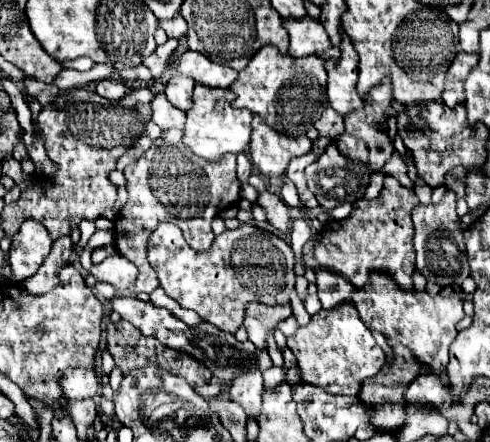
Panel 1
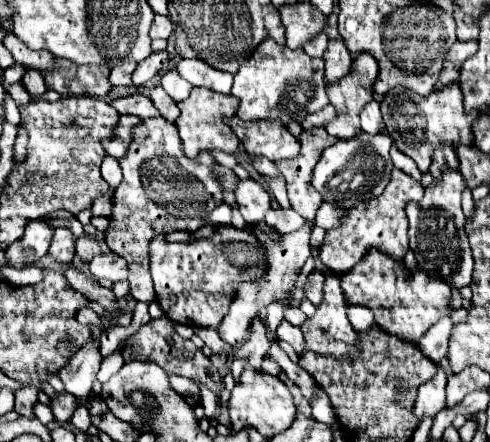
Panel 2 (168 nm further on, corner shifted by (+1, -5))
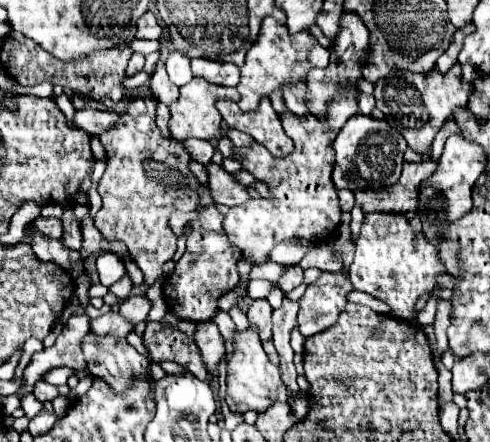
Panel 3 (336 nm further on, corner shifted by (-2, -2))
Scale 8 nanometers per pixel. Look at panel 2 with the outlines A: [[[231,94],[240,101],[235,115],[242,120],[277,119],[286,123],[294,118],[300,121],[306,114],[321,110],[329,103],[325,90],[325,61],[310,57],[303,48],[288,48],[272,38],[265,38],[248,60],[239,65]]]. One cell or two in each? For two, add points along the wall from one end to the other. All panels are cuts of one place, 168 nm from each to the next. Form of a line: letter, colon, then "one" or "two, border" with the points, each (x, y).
A: one

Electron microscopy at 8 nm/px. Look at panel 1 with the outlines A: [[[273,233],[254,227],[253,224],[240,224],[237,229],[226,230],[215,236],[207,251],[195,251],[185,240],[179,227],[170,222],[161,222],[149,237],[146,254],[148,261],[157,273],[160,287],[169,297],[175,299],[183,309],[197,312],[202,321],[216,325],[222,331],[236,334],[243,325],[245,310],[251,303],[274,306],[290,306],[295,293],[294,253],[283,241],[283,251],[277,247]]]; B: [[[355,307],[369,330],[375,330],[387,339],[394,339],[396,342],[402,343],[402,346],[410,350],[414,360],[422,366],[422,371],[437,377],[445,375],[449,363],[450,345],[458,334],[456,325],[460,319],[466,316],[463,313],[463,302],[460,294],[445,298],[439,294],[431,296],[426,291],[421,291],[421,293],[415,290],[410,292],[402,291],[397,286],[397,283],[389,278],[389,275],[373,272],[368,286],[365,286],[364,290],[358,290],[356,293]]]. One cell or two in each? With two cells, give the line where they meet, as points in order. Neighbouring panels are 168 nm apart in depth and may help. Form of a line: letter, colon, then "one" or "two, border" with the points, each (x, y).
A: one
B: one

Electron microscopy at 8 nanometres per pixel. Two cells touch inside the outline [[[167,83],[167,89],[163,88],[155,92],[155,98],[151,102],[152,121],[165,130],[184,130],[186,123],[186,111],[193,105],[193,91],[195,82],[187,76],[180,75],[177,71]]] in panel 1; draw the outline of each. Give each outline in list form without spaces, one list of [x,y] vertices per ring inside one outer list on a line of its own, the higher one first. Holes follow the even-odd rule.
[[[177,71],[173,73],[173,77],[167,83],[167,89],[163,88],[162,91],[174,107],[183,112],[189,111],[193,105],[193,91],[196,83]]]
[[[161,90],[155,92],[155,98],[151,102],[152,121],[165,130],[184,130],[186,123],[186,112],[180,111],[174,107],[166,95]]]

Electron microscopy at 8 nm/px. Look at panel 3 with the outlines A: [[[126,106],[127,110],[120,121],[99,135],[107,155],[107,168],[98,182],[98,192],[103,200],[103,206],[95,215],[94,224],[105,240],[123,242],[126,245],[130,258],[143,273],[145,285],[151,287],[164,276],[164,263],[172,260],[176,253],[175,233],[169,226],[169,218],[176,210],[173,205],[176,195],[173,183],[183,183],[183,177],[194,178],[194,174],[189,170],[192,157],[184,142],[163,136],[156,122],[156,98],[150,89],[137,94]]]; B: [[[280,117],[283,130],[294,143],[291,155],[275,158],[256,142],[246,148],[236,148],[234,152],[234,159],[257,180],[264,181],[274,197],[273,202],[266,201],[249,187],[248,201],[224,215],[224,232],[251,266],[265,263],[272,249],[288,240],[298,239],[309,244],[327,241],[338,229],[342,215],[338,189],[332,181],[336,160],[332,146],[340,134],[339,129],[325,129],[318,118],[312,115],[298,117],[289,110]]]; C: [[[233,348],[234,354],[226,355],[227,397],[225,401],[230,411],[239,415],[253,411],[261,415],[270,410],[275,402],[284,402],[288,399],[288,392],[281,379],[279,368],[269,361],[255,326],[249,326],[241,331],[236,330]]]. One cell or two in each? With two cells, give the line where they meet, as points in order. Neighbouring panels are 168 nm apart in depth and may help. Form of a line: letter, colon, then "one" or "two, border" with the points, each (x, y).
A: one
B: one
C: one

